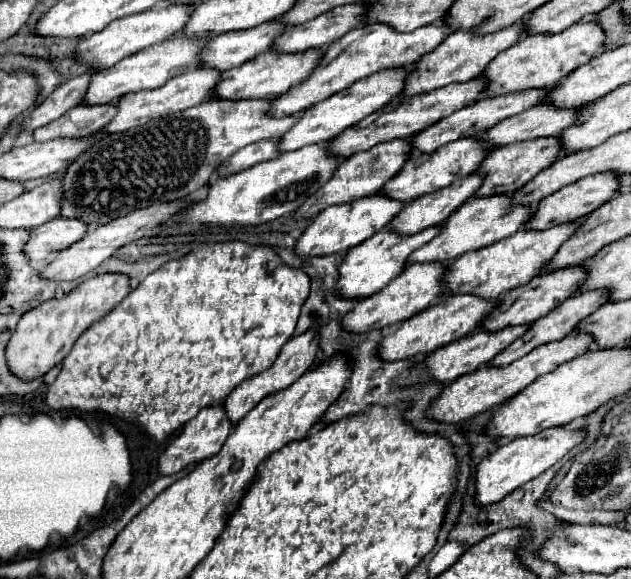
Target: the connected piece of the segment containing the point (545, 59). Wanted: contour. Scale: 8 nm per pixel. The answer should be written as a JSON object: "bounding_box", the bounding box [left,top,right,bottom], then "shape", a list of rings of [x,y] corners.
{"bounding_box":[484,20,606,96],"shape":[[[594,20],[576,22],[558,34],[532,34],[526,38],[522,36],[518,44],[510,46],[506,52],[500,52],[486,68],[484,78],[490,80],[486,96],[500,96],[528,88],[550,88],[552,84],[562,82],[564,76],[574,72],[574,68],[580,68],[582,64],[586,64],[586,60],[600,54],[604,50],[604,42],[606,30]]]}

